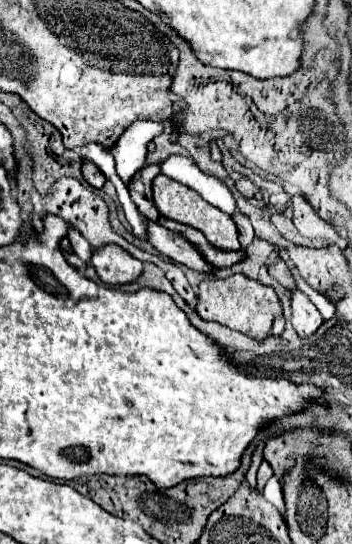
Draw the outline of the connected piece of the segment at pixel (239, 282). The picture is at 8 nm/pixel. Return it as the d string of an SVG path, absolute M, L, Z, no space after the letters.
M231 274L227 278L209 278L199 284L197 292L199 304L197 304L197 314L203 320L213 320L223 326L229 326L231 330L243 332L255 340L265 340L271 336L271 326L273 320L283 316L283 306L277 296L277 292L253 278L247 278L245 274Z

